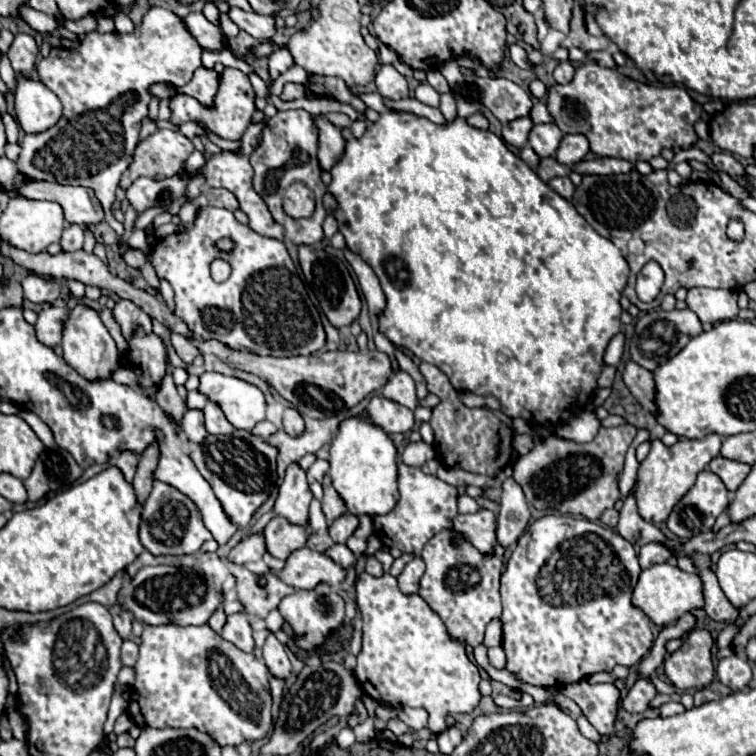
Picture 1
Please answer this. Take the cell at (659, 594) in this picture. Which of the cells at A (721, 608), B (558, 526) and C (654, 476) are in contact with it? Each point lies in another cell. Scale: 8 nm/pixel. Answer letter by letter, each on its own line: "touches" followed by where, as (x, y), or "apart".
A: touches (702, 589)
B: touches (635, 605)
C: apart

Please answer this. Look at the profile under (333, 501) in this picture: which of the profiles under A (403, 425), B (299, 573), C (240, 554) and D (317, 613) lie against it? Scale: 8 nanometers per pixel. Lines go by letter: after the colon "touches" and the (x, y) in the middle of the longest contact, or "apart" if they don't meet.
A: apart
B: apart
C: apart
D: apart

